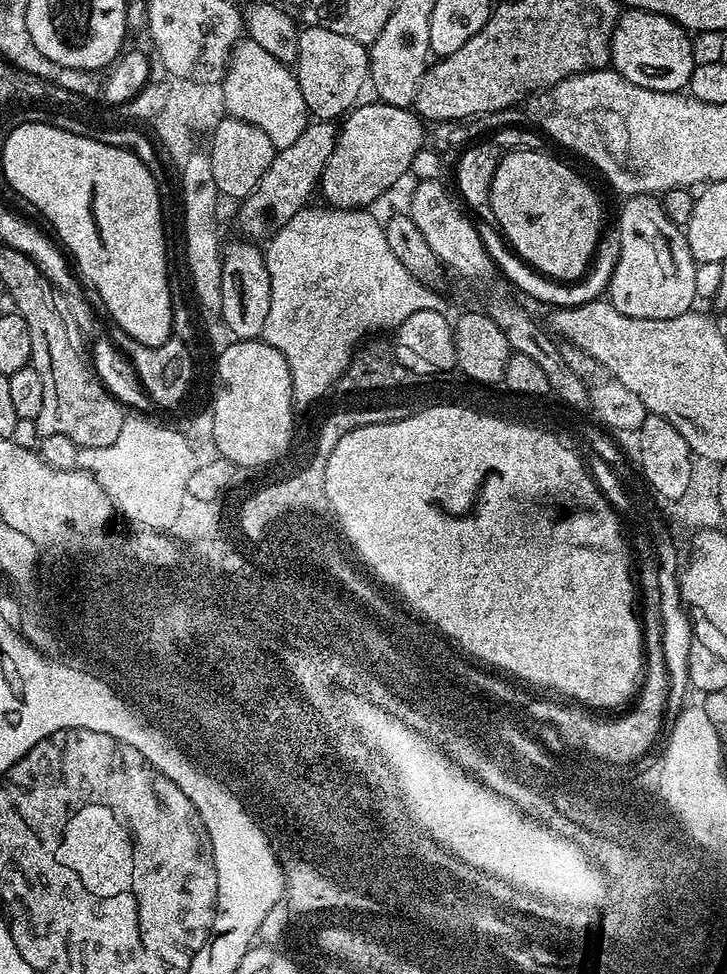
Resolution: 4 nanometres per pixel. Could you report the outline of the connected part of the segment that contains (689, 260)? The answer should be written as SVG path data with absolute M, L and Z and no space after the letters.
M655 195L630 196L623 203L620 208L620 221L618 221L621 232L621 256L614 267L612 280L608 284L607 299L619 312L630 318L665 320L686 314L695 305L692 303L697 303L698 297L694 290L697 263L690 254L685 229L681 225L670 222L670 218L666 218Z

